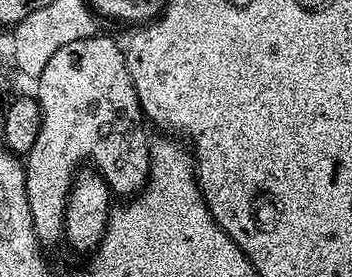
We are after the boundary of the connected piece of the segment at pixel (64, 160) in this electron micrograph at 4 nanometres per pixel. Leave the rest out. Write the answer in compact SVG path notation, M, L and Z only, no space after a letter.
M103 34L69 42L51 55L39 79L35 81L34 95L40 102L42 126L38 130L38 138L34 138L34 146L30 146L26 153L23 165L26 198L30 202L30 214L34 218L34 234L38 234L41 245L61 243L64 234L64 211L72 181L87 165L84 164L87 160L108 183L108 191L117 197L135 196L148 181L150 136L144 133L145 121L142 119L138 94L132 85L124 54L125 49L121 45L119 48L110 37Z

